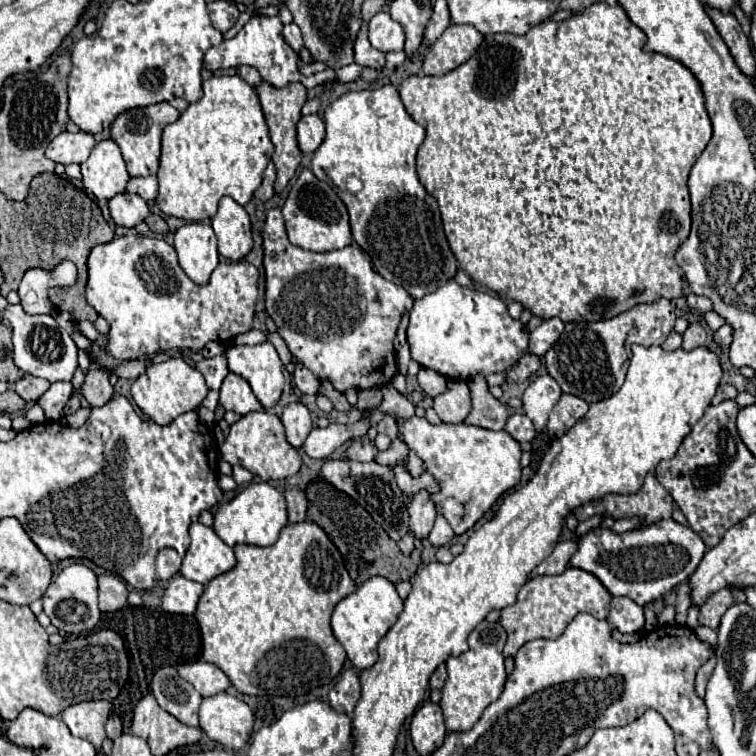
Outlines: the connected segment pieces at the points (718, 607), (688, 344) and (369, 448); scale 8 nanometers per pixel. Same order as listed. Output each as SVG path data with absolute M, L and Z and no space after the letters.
M719 590L719 592L715 592L715 594L699 608L699 624L717 630L723 614L727 612L727 608L729 608L731 604L733 604L731 590Z
M693 322L693 324L689 324L689 328L685 330L685 334L683 334L683 350L693 350L693 348L699 348L699 346L703 346L705 344L705 330L703 330L703 326L699 326L697 322Z
M353 442L353 446L347 450L347 458L357 460L357 462L371 462L377 456L377 448L373 446L373 442Z

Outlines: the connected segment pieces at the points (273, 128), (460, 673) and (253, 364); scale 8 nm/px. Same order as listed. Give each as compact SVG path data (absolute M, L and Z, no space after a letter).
M261 80L255 86L255 90L259 94L261 108L263 108L269 132L271 132L271 142L275 144L275 152L273 152L271 160L273 160L273 164L277 168L275 192L281 192L287 186L287 182L295 176L295 170L299 168L299 162L301 162L301 150L297 146L297 134L295 134L295 130L297 130L297 122L301 118L301 108L307 102L307 88L301 82L291 82L291 84L283 86L283 88L275 88L269 82Z
M483 620L469 634L469 650L451 656L447 660L447 680L441 688L441 710L445 716L445 726L449 732L465 732L473 728L473 724L481 718L483 710L495 702L505 686L505 666L503 666L503 646L507 640L507 632L499 622Z
M267 340L257 346L229 346L229 370L243 376L263 408L273 408L283 392L283 364L275 346Z

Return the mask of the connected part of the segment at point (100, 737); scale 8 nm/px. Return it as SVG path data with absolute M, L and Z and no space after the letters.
M91 700L67 706L61 712L61 720L69 726L73 736L89 740L97 752L105 740L105 722L109 718L111 704L107 700Z

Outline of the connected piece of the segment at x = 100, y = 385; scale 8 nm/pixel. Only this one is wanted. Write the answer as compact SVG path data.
M95 362L89 364L89 370L83 382L83 396L91 408L103 406L113 398L113 386L109 384L109 376L105 368L101 368Z

